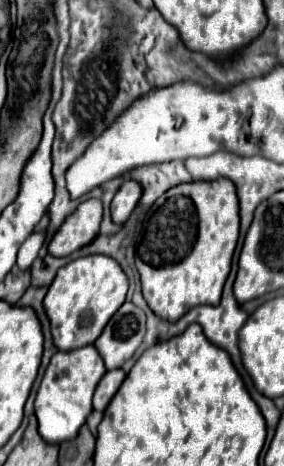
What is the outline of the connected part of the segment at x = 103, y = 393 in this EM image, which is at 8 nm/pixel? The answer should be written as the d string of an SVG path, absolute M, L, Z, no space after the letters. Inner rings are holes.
M112 370L112 372L104 374L104 378L100 380L100 384L94 392L94 410L98 410L98 412L106 410L106 406L110 404L112 396L116 394L116 390L124 382L124 378L126 378L124 370Z

